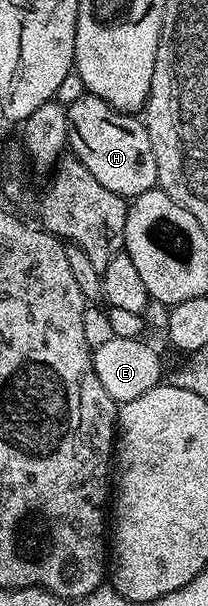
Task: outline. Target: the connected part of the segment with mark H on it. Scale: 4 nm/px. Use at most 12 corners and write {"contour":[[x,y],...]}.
{"contour":[[93,93],[65,110],[67,149],[107,191],[158,188],[144,120]]}

